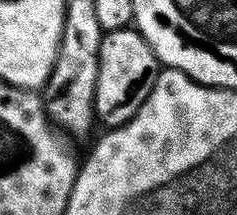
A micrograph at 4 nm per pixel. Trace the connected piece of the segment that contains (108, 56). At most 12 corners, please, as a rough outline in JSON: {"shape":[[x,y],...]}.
{"shape":[[133,27],[102,37],[94,114],[110,128],[144,106],[160,65]]}

